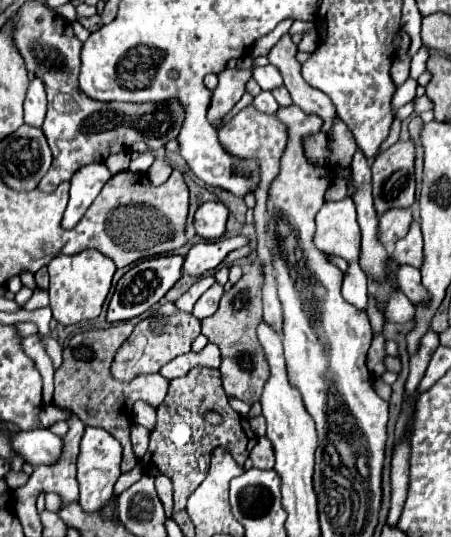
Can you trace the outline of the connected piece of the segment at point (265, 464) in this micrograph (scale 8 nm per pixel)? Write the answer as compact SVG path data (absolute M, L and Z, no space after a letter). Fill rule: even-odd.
M262 438L260 444L256 444L250 452L250 460L256 468L264 468L264 470L270 470L274 466L274 452L272 452L272 444Z

